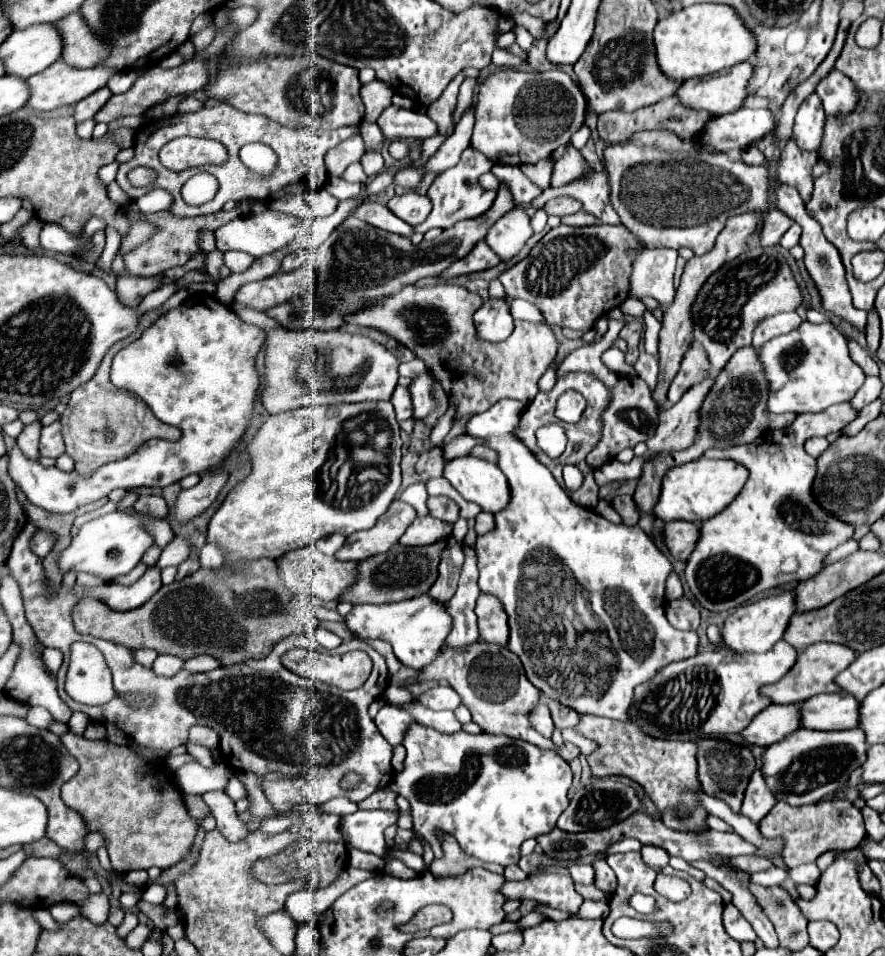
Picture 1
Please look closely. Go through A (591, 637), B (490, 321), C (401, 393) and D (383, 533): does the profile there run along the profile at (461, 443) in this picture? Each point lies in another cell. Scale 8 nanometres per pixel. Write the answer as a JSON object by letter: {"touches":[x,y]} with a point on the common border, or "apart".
{"A":{"touches":[476,436]},"B":"apart","C":"apart","D":"apart"}

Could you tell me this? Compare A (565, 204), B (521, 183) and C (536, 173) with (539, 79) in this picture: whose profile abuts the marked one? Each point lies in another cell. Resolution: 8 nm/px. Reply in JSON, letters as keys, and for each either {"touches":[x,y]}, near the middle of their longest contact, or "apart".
{"A":"apart","B":{"touches":[507,164]},"C":{"touches":[536,161]}}

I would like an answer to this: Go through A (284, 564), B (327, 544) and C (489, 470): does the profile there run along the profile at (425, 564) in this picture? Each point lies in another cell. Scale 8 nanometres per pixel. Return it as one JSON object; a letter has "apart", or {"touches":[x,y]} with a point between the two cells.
{"A":{"touches":[354,581]},"B":"apart","C":"apart"}

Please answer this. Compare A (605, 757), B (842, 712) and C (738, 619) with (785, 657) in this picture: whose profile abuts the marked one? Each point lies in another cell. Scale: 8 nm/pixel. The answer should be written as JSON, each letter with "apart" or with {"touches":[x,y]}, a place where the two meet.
{"A":{"touches":[658,738]},"B":"apart","C":{"touches":[750,652]}}

